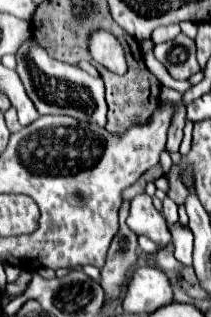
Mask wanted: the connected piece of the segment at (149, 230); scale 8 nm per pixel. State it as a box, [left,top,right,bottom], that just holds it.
[127,194,171,244]

